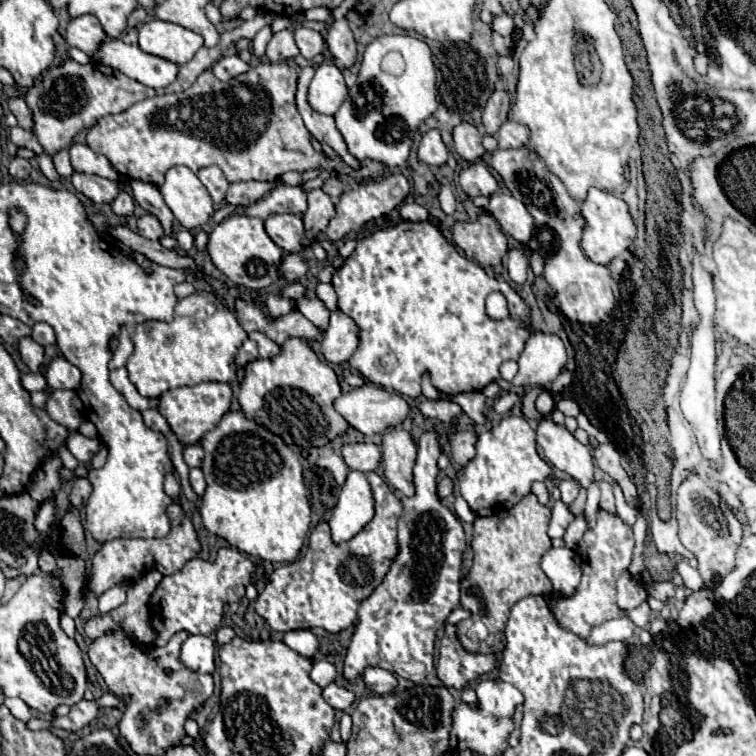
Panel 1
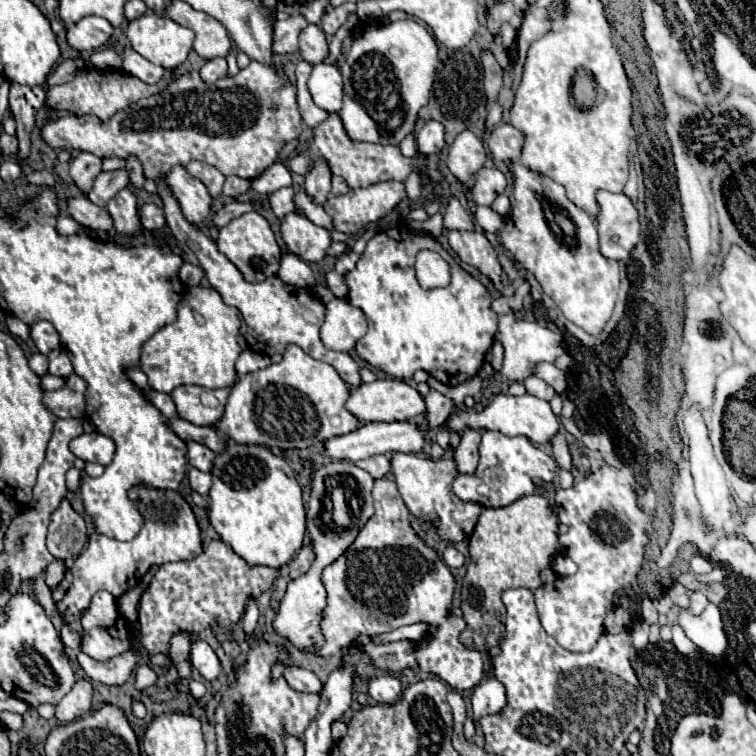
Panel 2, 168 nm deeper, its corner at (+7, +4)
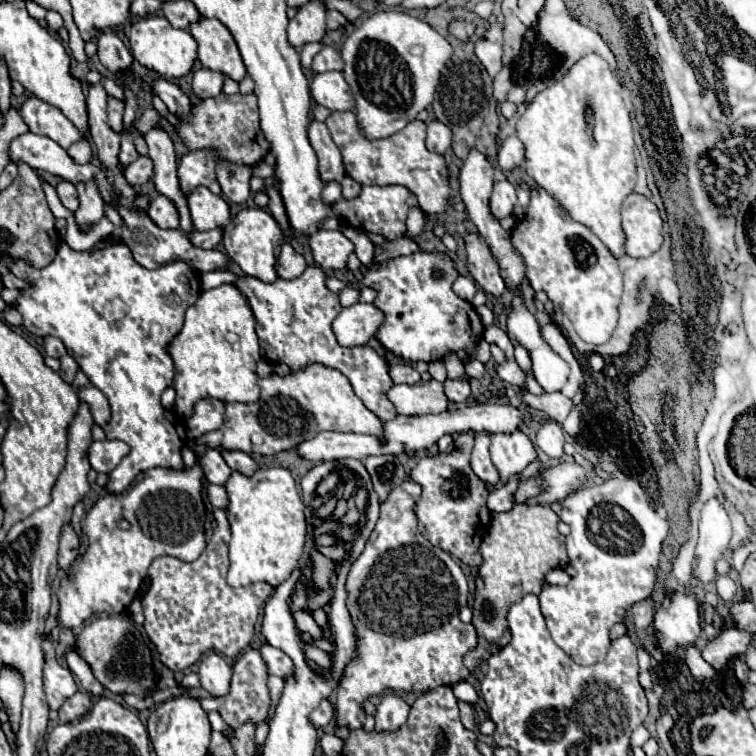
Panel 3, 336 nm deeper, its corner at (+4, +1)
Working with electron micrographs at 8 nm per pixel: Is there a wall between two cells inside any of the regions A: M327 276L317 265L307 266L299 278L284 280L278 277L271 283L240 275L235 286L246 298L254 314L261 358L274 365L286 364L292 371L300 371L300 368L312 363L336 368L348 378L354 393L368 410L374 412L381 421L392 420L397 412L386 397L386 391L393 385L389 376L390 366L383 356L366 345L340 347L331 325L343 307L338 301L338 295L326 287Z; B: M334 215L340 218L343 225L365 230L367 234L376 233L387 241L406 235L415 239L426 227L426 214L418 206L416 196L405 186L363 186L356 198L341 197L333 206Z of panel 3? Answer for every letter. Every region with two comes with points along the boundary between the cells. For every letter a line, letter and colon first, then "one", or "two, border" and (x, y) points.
A: one
B: two, border (417, 206), (413, 205), (407, 211), (404, 234)

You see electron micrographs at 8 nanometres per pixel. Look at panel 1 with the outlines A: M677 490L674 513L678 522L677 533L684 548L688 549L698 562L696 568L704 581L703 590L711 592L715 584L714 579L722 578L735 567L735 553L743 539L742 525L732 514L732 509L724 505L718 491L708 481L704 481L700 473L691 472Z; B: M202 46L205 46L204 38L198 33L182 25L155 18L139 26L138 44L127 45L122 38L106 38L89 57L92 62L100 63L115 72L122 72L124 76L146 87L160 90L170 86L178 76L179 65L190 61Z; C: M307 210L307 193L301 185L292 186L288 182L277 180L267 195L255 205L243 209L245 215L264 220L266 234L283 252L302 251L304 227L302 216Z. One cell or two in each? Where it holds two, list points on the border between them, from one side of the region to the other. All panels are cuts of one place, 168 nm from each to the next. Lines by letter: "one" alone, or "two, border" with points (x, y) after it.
A: one
B: two, border (138, 43), (145, 52), (167, 58), (178, 65)
C: two, border (301, 216), (289, 212), (273, 212), (262, 218)

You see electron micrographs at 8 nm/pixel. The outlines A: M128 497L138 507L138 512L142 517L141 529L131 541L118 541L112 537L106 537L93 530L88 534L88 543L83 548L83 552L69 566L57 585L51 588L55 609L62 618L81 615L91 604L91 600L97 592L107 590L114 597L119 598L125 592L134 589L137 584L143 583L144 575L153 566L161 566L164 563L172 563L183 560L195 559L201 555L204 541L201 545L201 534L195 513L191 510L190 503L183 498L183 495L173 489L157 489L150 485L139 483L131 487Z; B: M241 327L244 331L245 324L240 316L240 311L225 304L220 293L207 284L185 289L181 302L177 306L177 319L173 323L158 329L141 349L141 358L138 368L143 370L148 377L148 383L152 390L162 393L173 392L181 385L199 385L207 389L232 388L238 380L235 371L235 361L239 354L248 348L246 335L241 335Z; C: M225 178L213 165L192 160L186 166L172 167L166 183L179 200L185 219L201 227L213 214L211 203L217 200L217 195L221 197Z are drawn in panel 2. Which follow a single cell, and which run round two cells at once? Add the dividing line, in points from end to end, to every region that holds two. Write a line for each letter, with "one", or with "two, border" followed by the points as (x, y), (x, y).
A: one
B: one
C: two, border (185, 166), (184, 168), (204, 185), (214, 199)

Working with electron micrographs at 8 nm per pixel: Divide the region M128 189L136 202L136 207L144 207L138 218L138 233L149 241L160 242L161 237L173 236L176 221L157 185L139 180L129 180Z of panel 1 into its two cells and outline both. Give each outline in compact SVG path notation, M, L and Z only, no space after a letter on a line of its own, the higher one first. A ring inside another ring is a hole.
M129 180L128 189L136 202L136 207L144 207L142 211L158 218L166 237L173 236L173 223L176 221L168 205L165 205L163 197L157 185L145 183L139 180Z
M140 213L138 215L138 233L141 237L146 237L149 241L160 242L161 237L164 236L162 225L157 217L152 214Z

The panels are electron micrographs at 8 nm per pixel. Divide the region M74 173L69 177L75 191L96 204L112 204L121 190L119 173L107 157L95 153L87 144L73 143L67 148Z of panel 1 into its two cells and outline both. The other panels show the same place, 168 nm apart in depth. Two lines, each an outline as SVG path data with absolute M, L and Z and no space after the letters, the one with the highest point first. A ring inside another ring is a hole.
M71 142L67 150L74 171L118 182L119 173L113 169L108 158L95 153L87 144Z
M74 171L68 180L76 189L76 192L82 193L82 195L88 197L96 204L112 204L112 201L121 190L119 182L79 171Z

